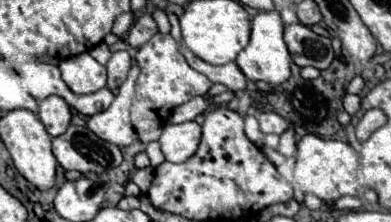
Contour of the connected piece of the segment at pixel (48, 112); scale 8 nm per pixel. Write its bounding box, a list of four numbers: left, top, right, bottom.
[38,96,72,136]

